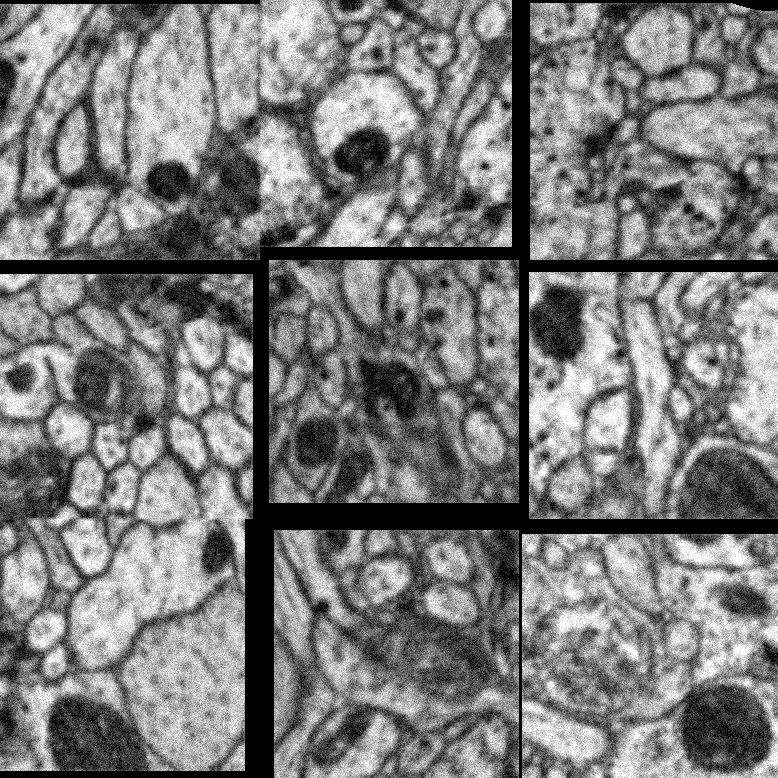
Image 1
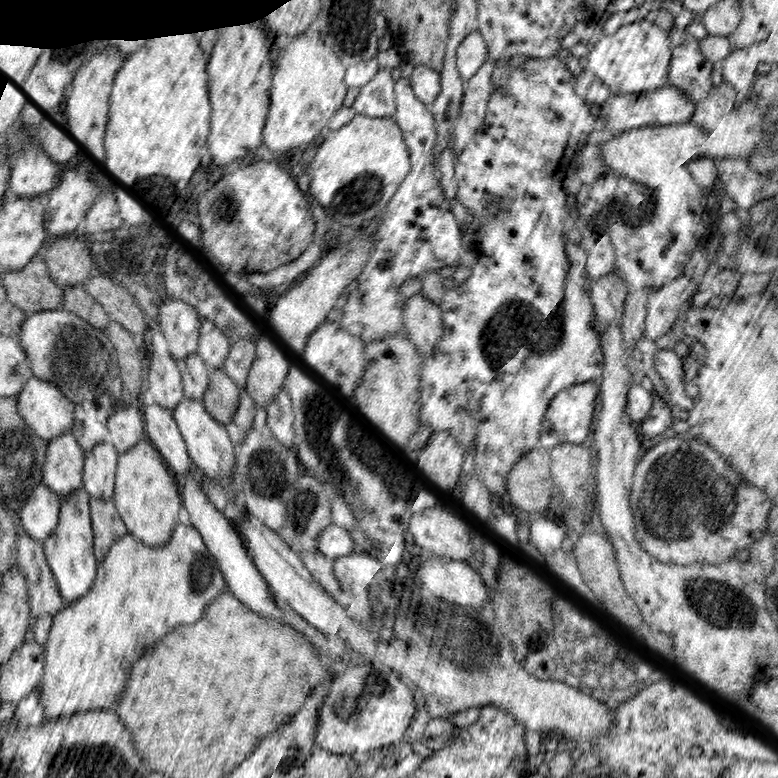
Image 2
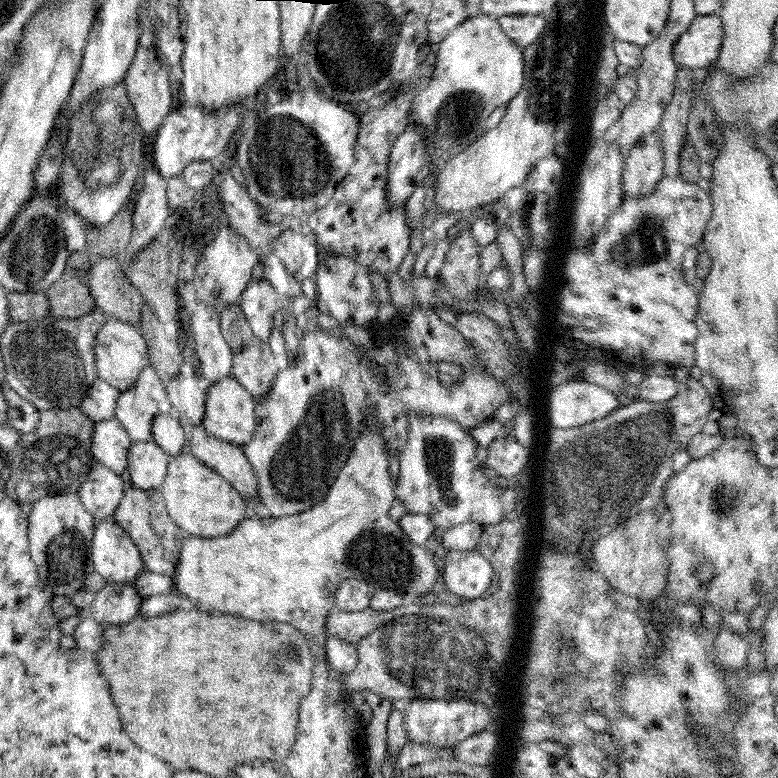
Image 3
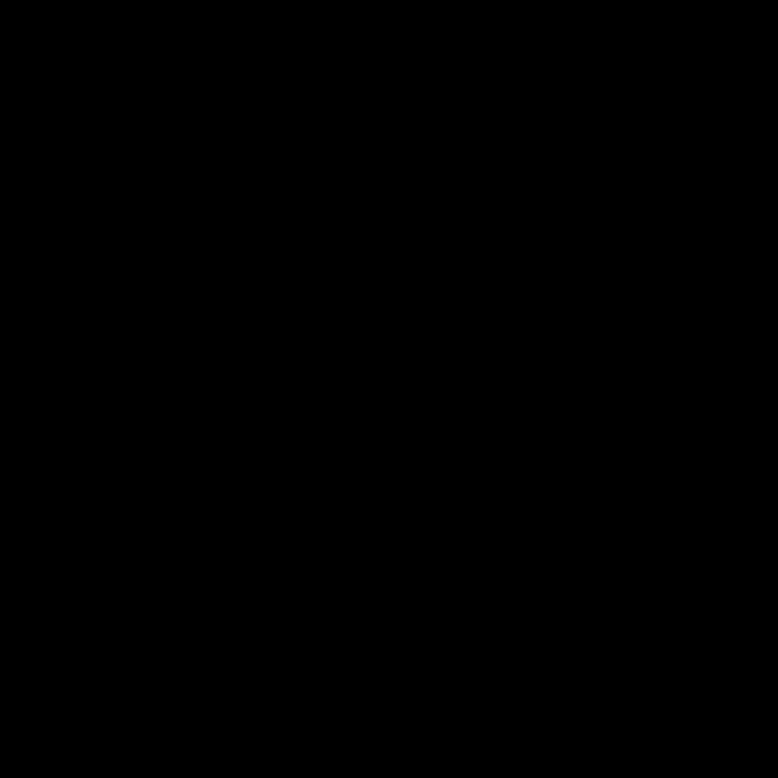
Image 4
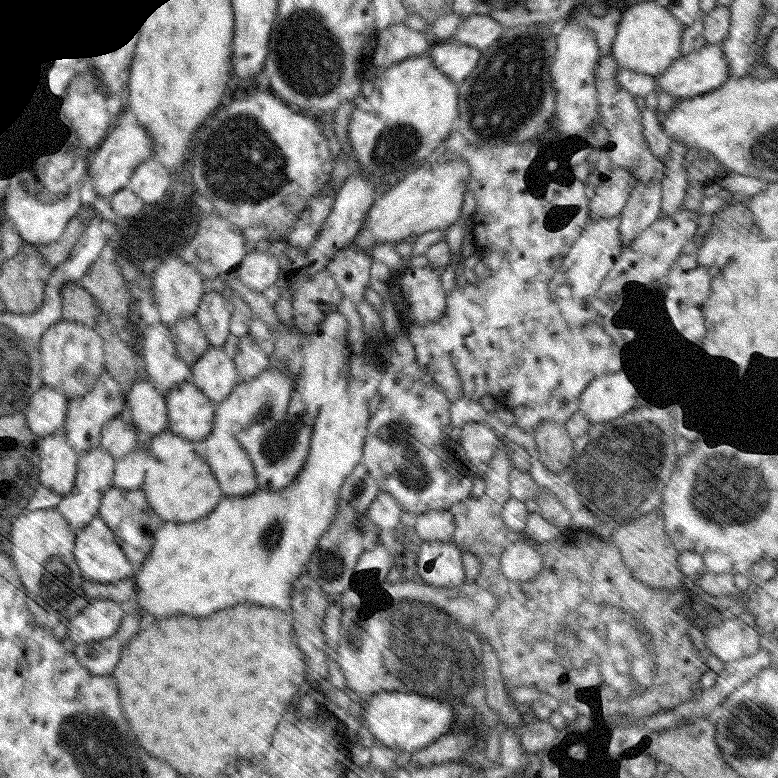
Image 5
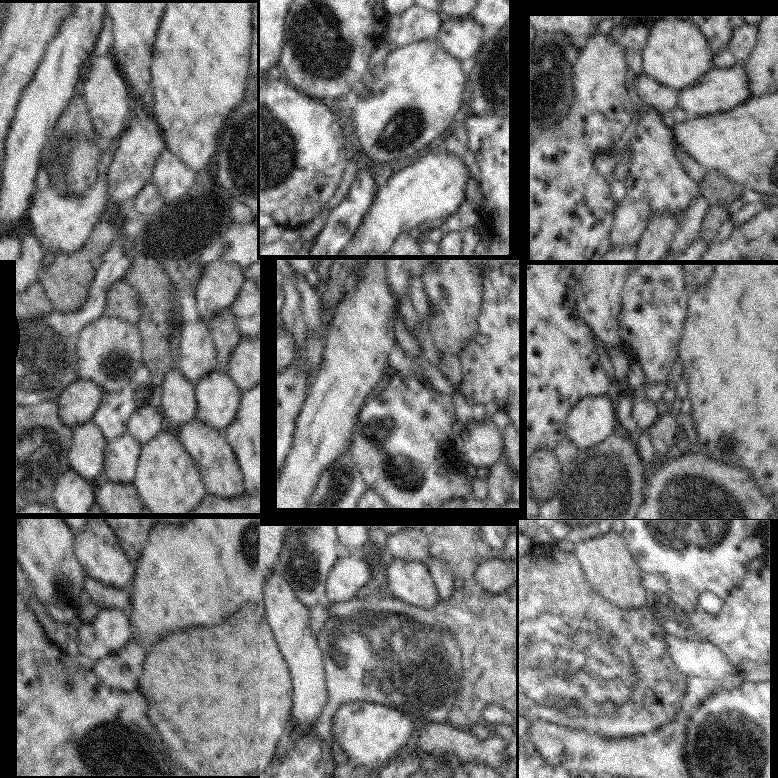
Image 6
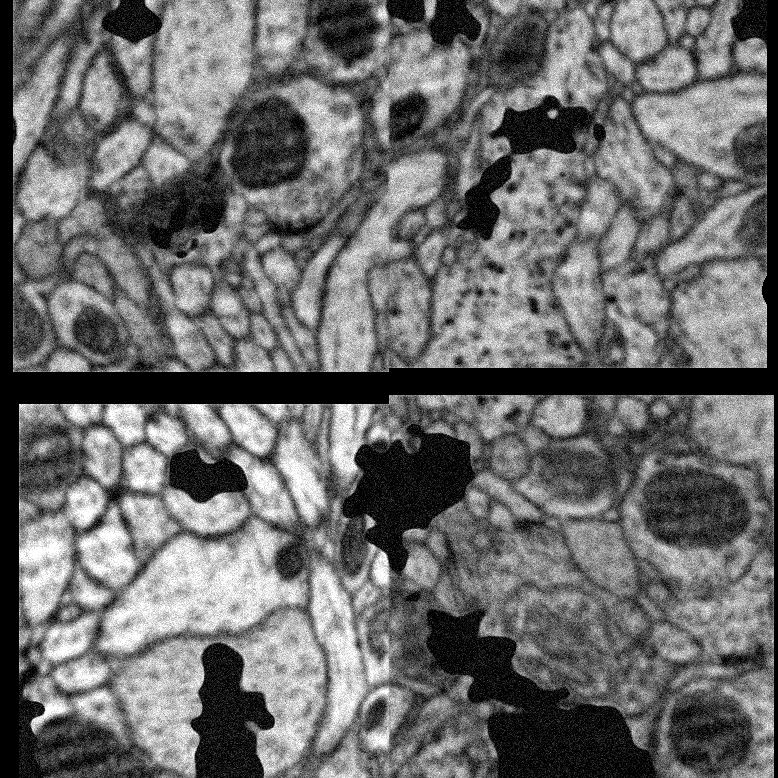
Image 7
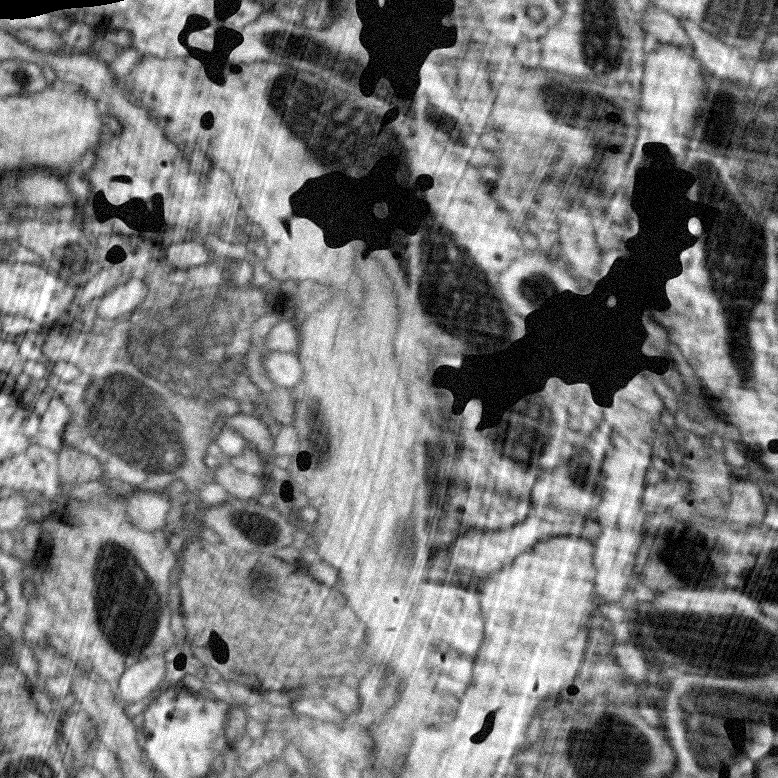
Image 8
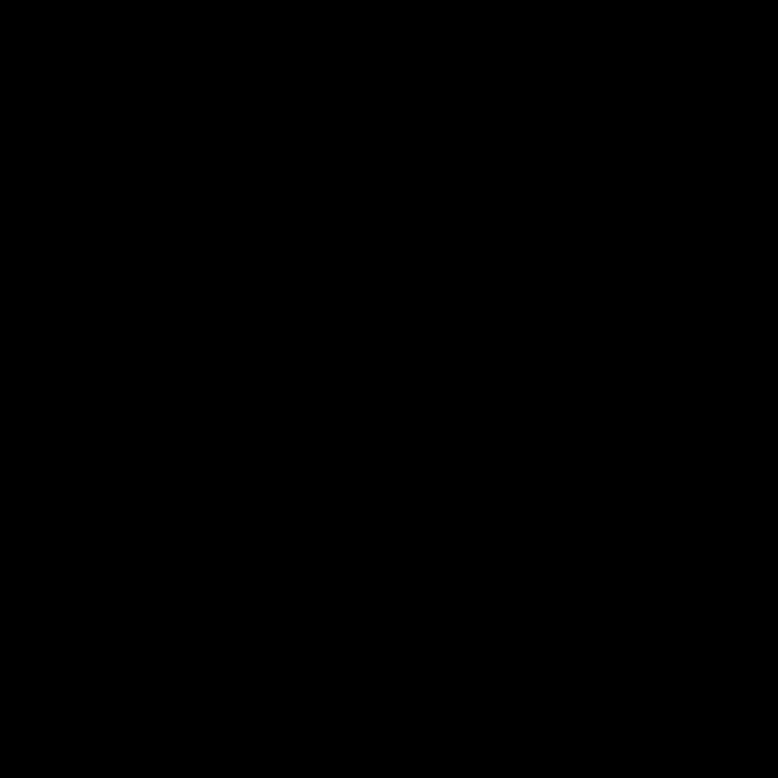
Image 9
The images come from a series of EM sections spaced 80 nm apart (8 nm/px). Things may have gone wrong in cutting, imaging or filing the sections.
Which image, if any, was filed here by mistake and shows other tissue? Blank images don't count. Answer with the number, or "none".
8

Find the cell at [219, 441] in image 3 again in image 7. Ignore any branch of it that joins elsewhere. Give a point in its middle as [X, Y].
[261, 480]

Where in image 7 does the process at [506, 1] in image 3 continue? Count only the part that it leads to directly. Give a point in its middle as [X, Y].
[505, 0]

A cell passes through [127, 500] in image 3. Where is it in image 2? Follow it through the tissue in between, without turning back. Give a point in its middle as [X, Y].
[105, 521]

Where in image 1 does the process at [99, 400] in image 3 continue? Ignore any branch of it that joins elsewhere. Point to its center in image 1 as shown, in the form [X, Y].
[70, 430]

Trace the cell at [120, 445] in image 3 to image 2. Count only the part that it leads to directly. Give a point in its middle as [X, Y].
[64, 471]

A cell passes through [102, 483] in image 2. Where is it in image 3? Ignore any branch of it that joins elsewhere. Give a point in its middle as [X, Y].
[147, 461]

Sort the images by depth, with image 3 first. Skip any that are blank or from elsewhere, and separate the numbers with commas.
3, 5, 6, 7, 1, 2

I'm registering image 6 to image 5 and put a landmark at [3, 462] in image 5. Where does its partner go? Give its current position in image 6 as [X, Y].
[36, 443]

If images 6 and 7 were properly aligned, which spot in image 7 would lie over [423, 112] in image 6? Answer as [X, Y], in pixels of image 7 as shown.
[434, 94]

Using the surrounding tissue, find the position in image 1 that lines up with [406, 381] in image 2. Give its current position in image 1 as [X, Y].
[461, 327]

